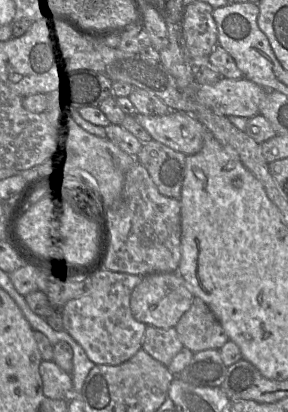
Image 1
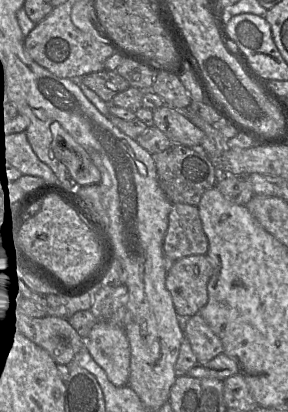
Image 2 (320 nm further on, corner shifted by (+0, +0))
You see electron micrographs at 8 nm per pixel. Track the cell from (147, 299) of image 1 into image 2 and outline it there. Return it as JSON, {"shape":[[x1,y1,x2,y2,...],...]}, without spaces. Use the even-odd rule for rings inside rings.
{"shape":[[192,255,176,260,167,272,166,288,180,318,200,314,208,302,208,283,213,266,207,255]]}

